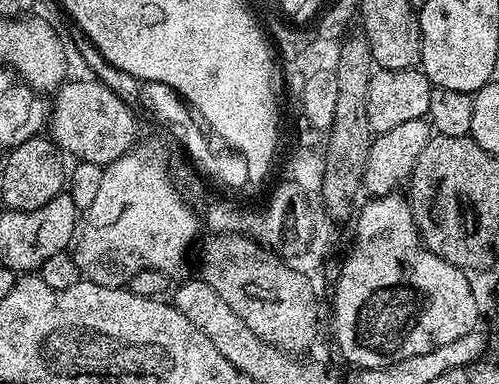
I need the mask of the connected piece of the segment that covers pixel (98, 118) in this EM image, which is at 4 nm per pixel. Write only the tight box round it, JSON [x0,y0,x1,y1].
[48,77,138,168]

